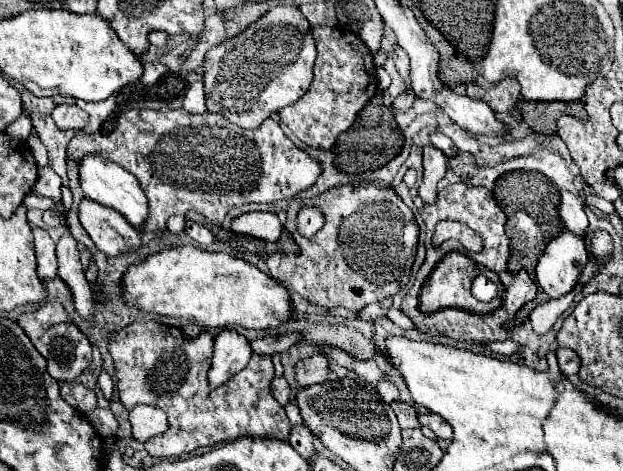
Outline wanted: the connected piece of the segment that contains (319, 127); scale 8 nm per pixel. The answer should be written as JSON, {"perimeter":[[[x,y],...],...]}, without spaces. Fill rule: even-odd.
{"perimeter":[[[311,27],[313,39],[317,43],[317,61],[313,67],[313,81],[309,91],[293,105],[279,111],[281,123],[285,123],[305,145],[317,149],[330,150],[335,139],[347,131],[357,113],[367,105],[377,89],[375,71],[367,71],[365,65],[371,65],[371,51],[361,45],[361,37],[353,31],[343,31],[339,27]]]}

